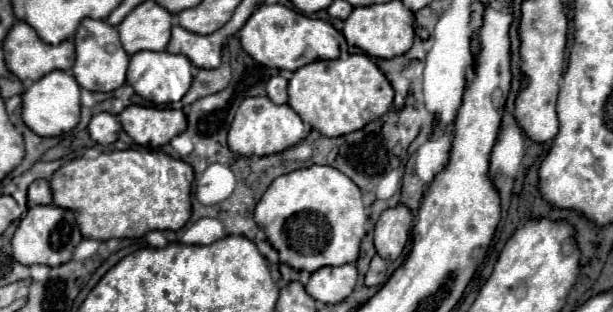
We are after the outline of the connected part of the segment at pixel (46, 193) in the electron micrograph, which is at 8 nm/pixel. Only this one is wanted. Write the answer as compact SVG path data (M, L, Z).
M38 179L28 187L28 207L34 205L50 205L52 203L52 189L46 179Z

